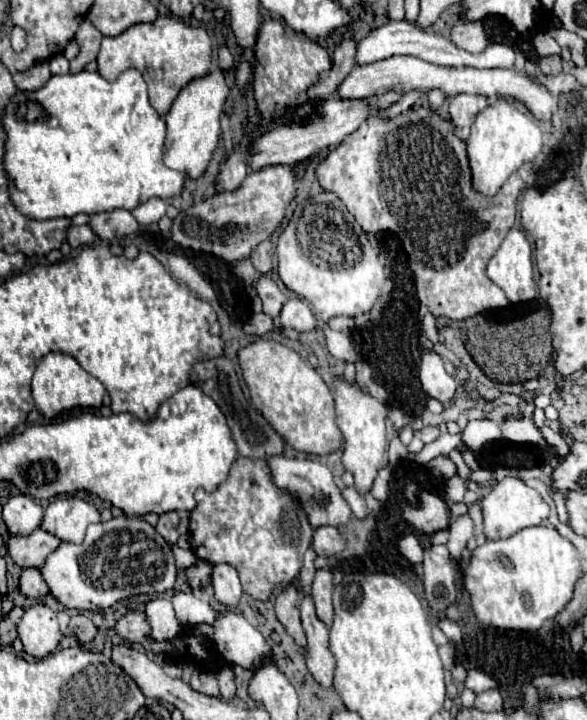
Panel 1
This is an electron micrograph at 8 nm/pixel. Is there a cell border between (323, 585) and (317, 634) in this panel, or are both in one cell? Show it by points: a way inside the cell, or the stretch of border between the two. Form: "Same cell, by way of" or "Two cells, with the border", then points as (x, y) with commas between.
Two cells, with the border (311, 596), (315, 605), (316, 615), (322, 621), (324, 621), (325, 624), (331, 626)

